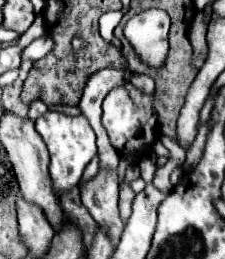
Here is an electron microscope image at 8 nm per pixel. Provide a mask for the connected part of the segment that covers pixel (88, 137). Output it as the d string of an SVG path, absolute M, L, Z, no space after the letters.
M46 112L36 120L36 130L40 132L48 154L50 154L50 178L56 194L64 194L80 184L82 172L88 162L96 156L96 134L84 116L66 116L60 112Z

